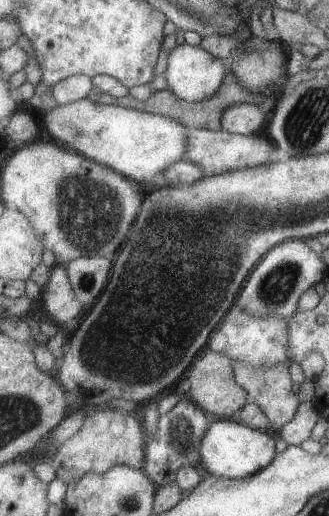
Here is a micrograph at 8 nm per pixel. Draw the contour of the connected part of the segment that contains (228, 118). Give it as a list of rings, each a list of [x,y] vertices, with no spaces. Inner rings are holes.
[[[246,104],[225,109],[220,121],[227,133],[251,135],[264,124],[264,117],[257,105]]]

